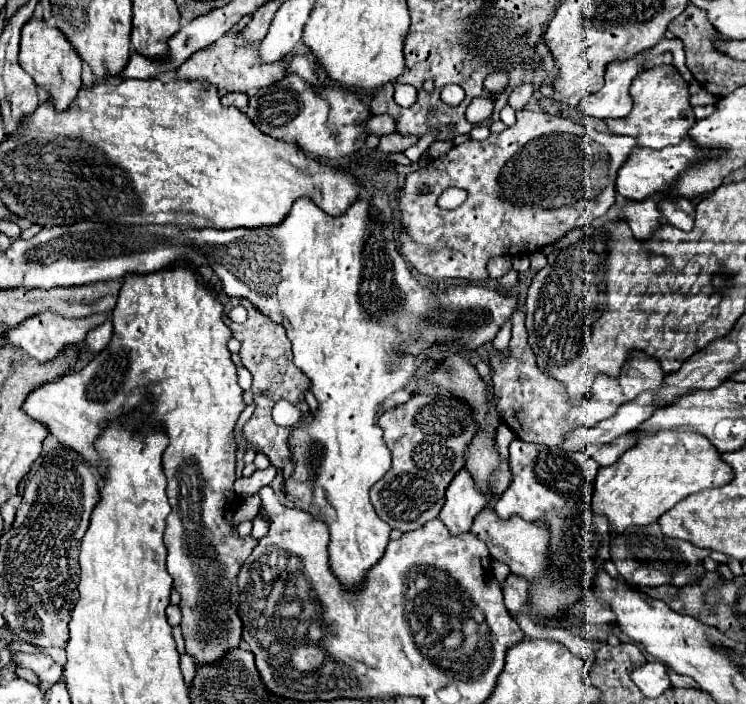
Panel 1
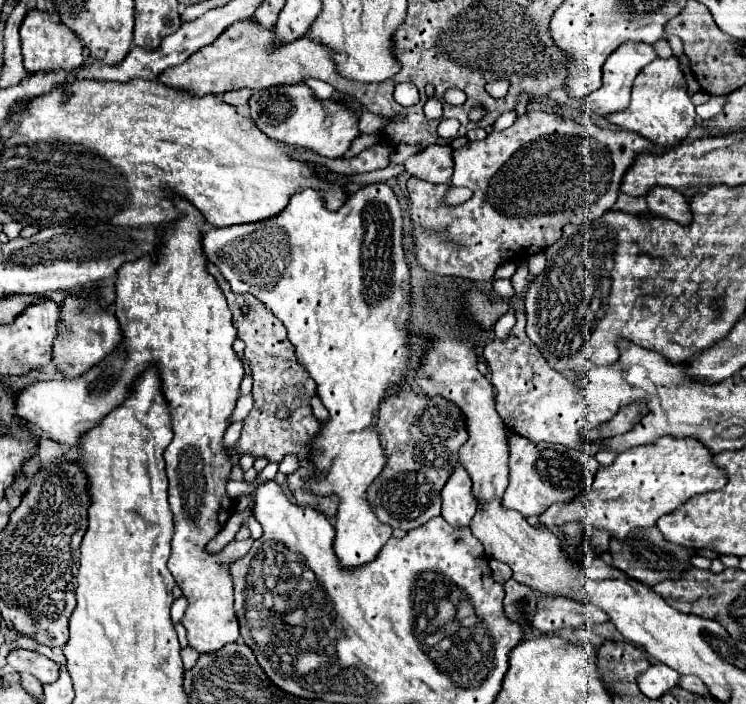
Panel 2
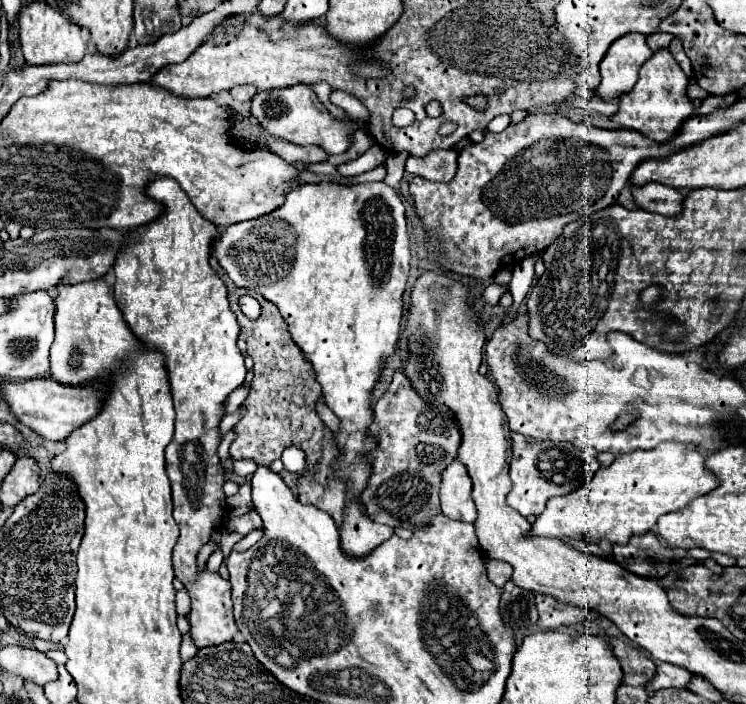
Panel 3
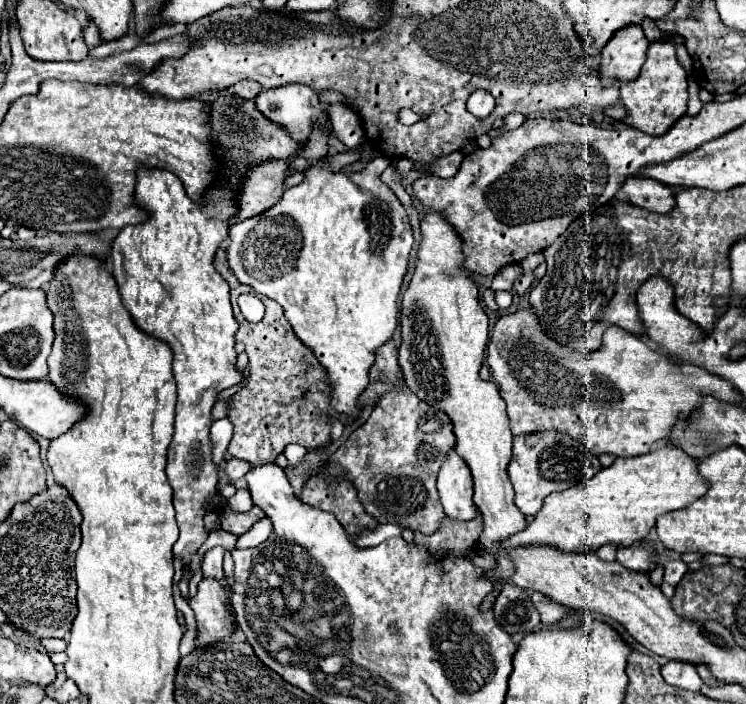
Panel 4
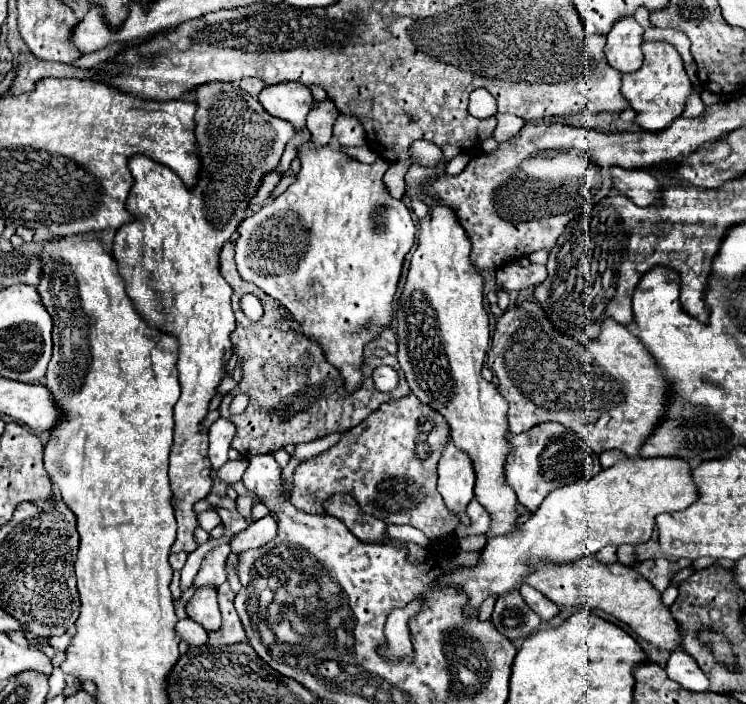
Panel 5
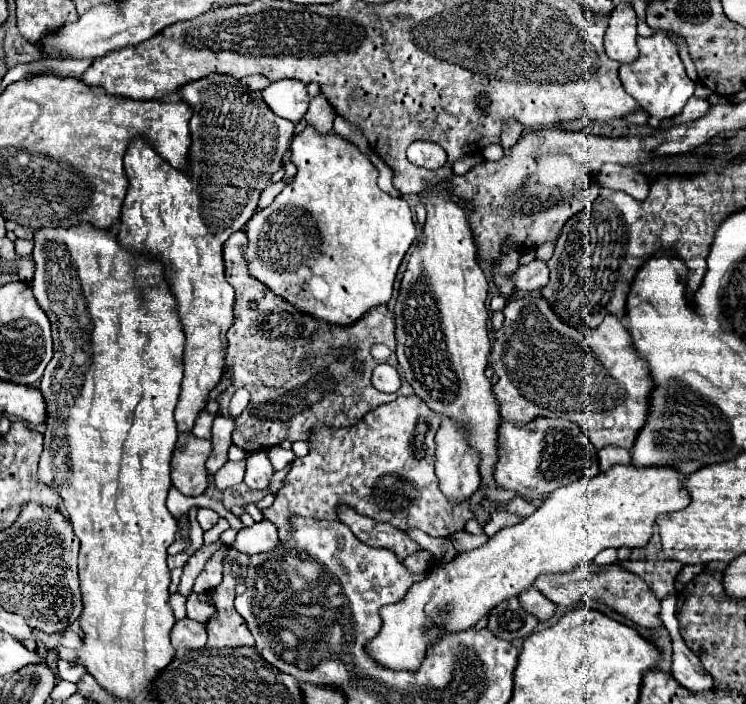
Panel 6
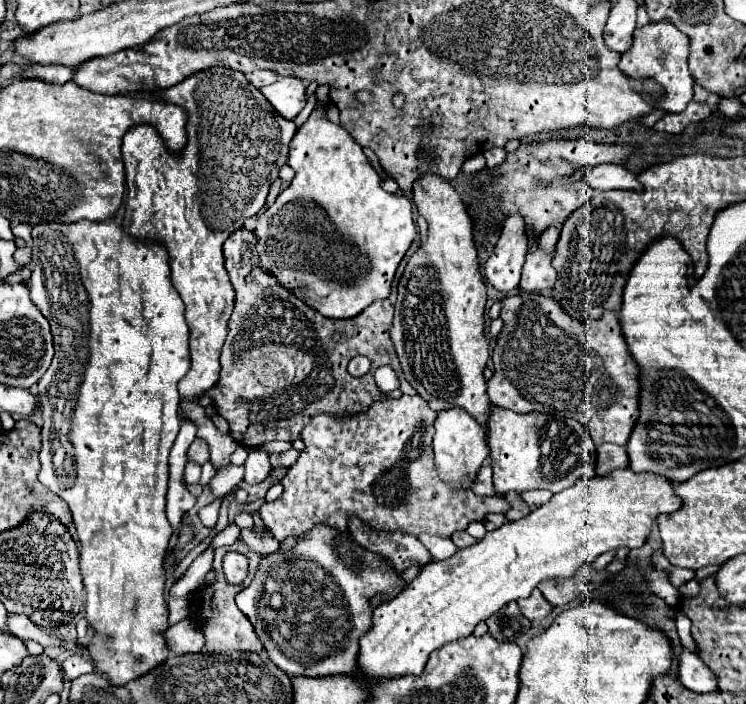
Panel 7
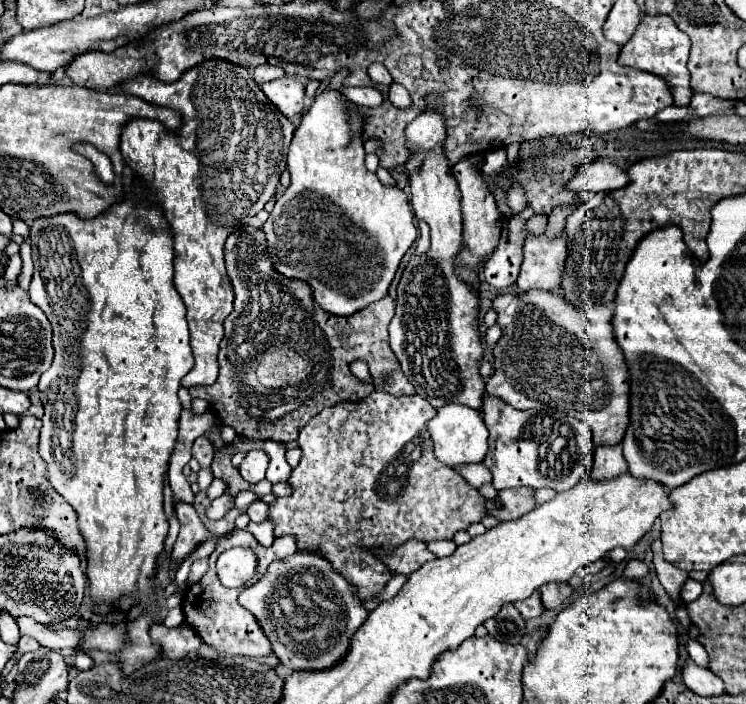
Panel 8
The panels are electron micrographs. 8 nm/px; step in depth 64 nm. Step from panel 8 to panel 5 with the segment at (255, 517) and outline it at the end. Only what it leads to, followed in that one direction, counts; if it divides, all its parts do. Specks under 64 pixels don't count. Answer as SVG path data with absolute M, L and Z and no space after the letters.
M268 514L253 522L247 529L235 536L235 543L230 543L231 551L241 553L260 548L276 538L276 520Z

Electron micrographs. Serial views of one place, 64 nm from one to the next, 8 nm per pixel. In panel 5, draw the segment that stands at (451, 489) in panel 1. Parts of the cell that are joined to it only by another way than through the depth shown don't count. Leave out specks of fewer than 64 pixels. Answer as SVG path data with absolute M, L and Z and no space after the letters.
M448 438L442 458L438 462L438 492L442 494L446 506L456 512L462 524L469 526L470 518L466 512L468 502L474 498L474 464L466 452L456 448L454 440Z

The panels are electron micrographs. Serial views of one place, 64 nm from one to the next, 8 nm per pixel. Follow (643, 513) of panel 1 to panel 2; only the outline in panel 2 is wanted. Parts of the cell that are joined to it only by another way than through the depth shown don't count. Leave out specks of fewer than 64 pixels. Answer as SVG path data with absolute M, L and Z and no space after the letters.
M666 436L656 444L618 454L610 466L600 466L592 488L572 502L552 504L544 514L540 514L540 526L546 530L560 530L564 524L582 520L596 530L606 530L616 540L624 540L630 530L654 526L660 516L674 512L692 496L720 490L724 484L726 474L712 464L712 454L704 444Z

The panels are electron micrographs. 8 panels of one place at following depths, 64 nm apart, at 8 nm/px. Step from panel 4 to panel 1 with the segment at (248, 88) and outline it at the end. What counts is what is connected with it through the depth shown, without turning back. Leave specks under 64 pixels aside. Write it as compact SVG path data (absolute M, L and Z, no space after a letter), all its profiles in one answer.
M228 92L222 96L222 104L224 106L236 106L236 108L244 108L248 104L248 96L242 92Z

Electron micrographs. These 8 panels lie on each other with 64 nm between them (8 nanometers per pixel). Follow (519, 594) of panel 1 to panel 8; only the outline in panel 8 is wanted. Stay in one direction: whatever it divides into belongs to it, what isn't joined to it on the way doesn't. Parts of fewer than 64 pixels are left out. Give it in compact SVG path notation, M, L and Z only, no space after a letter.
M504 604L494 618L484 622L484 626L492 638L506 644L518 644L526 632L526 622L514 604Z

